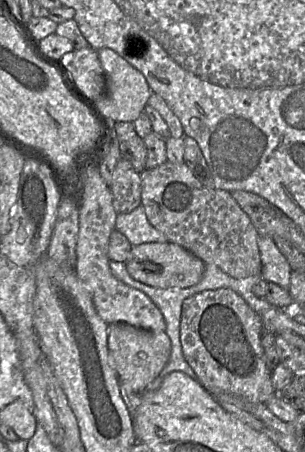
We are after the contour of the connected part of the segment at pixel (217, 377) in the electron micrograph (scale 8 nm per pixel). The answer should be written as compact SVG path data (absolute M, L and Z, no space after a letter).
M229 288L206 290L184 300L180 318L180 343L184 358L196 373L197 380L213 396L232 394L251 403L264 403L277 395L272 385L272 371L267 366L261 337L264 333L262 316Z

